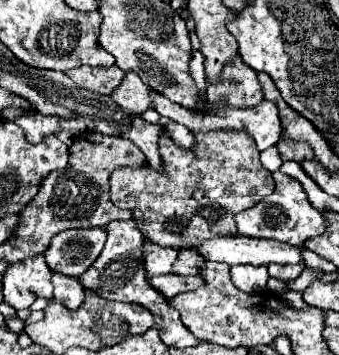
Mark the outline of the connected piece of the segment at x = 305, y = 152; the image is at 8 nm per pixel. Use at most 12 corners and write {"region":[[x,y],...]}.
{"region":[[305,141],[277,143],[283,161],[291,159],[301,163],[313,159],[313,149]]}

